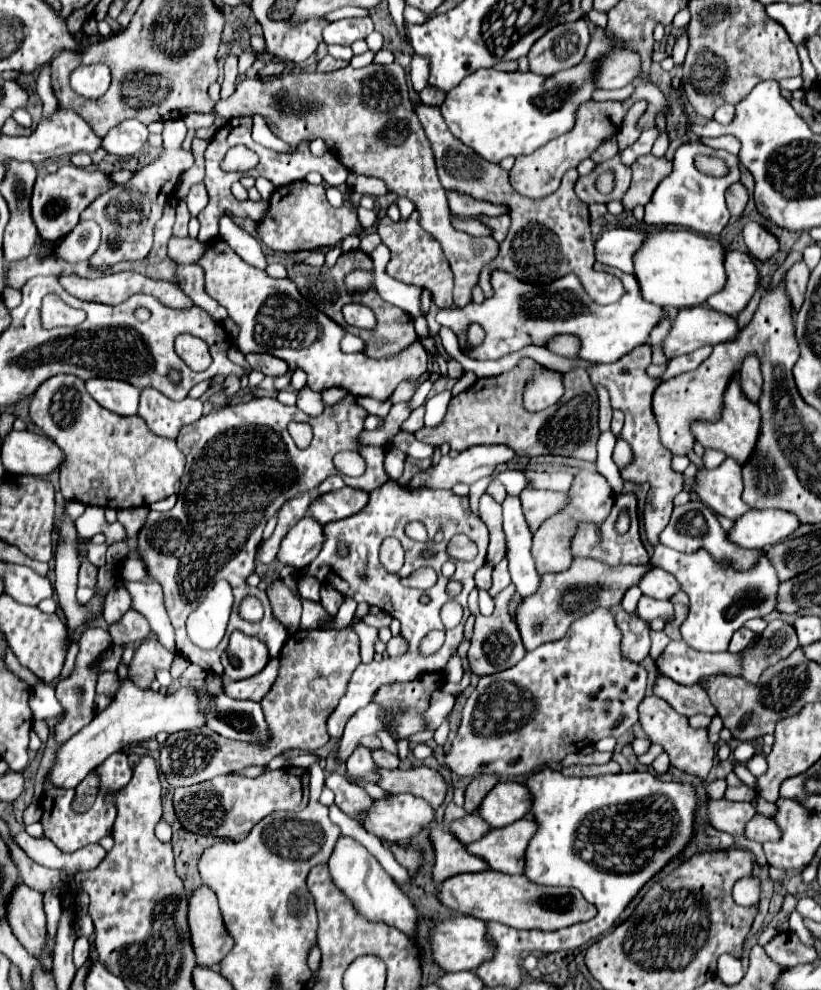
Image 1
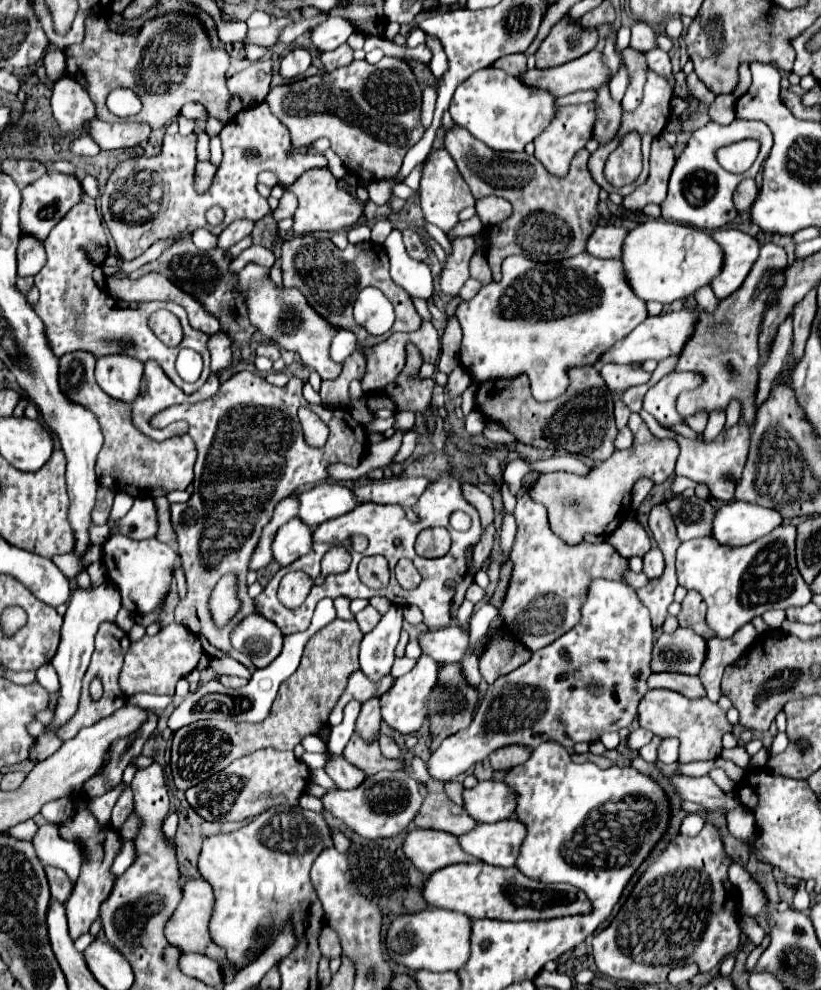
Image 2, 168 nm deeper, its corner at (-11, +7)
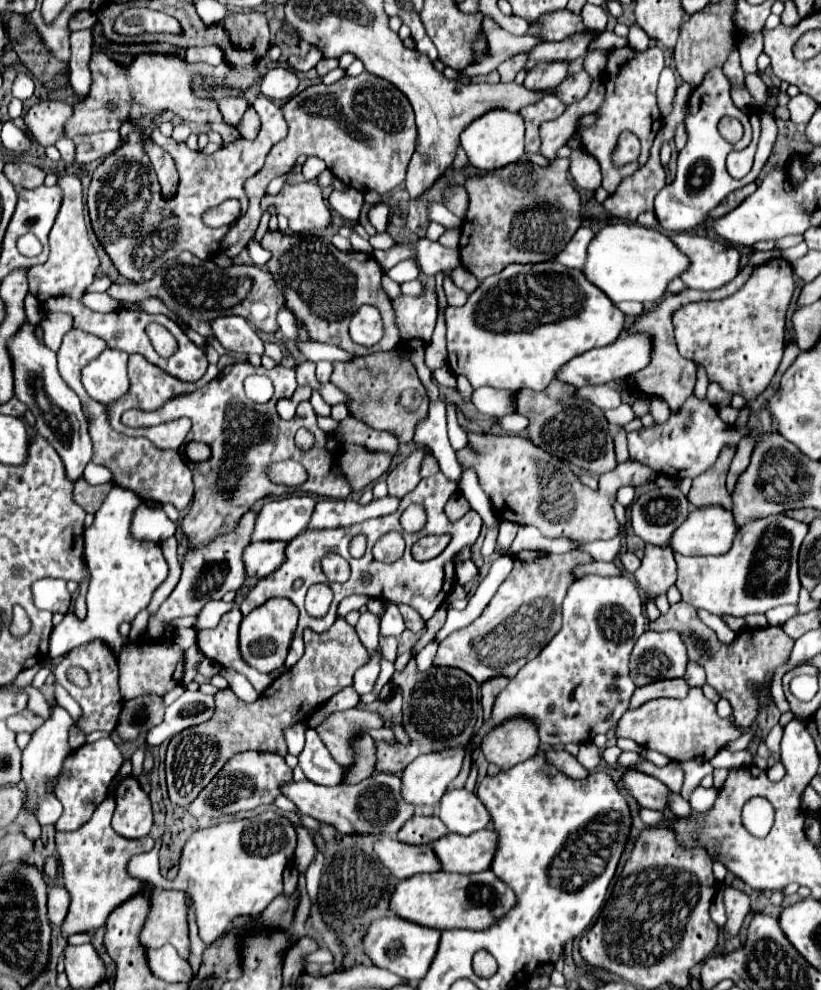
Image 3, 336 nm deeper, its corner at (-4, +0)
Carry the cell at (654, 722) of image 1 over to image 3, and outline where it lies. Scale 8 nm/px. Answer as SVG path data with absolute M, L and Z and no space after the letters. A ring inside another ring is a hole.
M689 689L685 699L653 699L637 709L629 709L615 731L617 737L629 737L645 749L655 749L671 761L711 761L721 747L739 739L743 733L731 719L719 719L715 703L711 703L701 689Z

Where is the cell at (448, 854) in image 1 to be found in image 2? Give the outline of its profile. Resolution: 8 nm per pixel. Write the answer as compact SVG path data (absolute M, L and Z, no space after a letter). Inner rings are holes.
M412 828L404 838L402 850L408 856L408 860L416 866L416 870L420 870L426 876L450 864L478 862L460 848L456 836L438 830Z

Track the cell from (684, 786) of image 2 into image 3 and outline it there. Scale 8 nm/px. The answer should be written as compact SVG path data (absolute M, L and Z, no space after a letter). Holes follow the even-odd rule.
M625 771L623 775L625 785L629 787L631 795L637 799L641 807L667 811L669 809L669 789L659 779L641 773L641 771Z

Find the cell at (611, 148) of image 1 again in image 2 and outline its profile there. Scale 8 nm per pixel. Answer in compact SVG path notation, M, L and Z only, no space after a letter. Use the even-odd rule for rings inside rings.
M608 84L600 86L596 90L596 126L594 126L594 136L598 138L598 142L608 142L616 132L618 132L618 126L620 126L620 114L622 114L622 106L618 102L614 102L610 98L610 92L608 92Z

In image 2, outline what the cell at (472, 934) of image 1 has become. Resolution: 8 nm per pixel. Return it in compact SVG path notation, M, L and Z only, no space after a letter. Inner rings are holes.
M428 908L416 914L404 914L396 918L386 932L386 954L392 962L402 964L410 970L458 970L470 956L470 928L472 920L468 920L464 914L456 914L450 910Z

